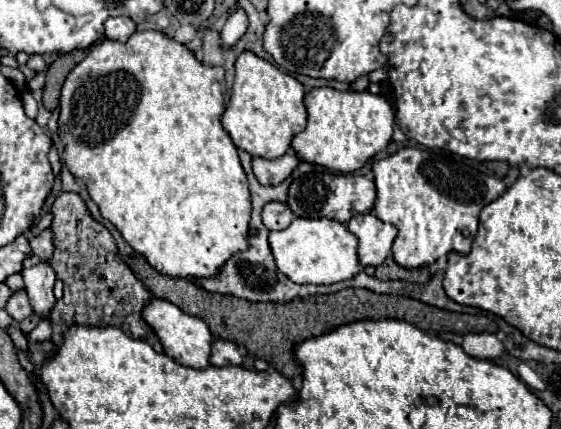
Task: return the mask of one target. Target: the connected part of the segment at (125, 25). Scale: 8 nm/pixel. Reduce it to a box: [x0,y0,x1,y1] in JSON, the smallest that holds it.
[104,16,136,42]

